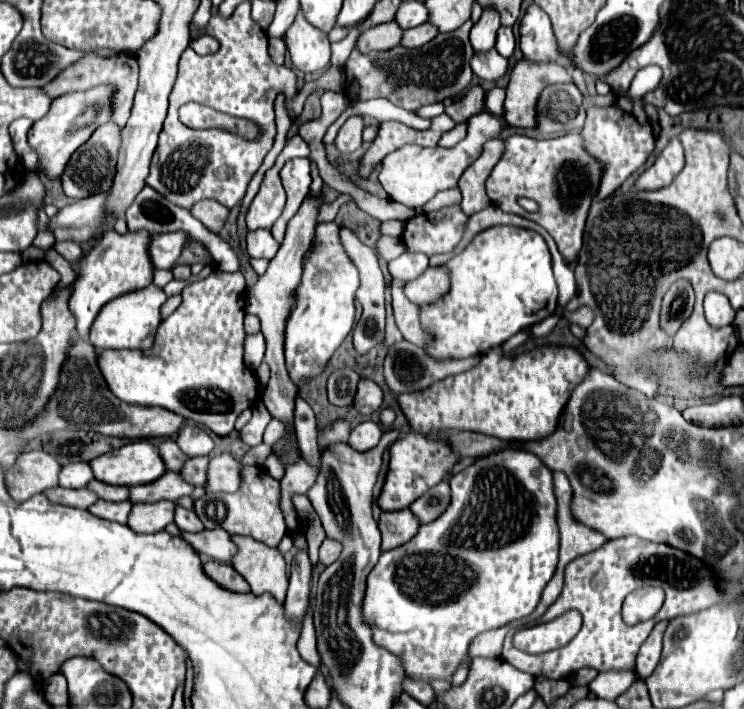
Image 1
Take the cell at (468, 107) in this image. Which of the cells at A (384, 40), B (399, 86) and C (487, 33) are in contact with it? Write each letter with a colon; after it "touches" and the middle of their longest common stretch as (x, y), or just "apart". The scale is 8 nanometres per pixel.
A: apart
B: touches (465, 91)
C: apart

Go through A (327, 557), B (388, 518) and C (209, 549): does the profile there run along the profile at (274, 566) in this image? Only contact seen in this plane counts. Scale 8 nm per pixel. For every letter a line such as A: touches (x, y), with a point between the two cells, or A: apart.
A: apart
B: apart
C: touches (235, 548)

